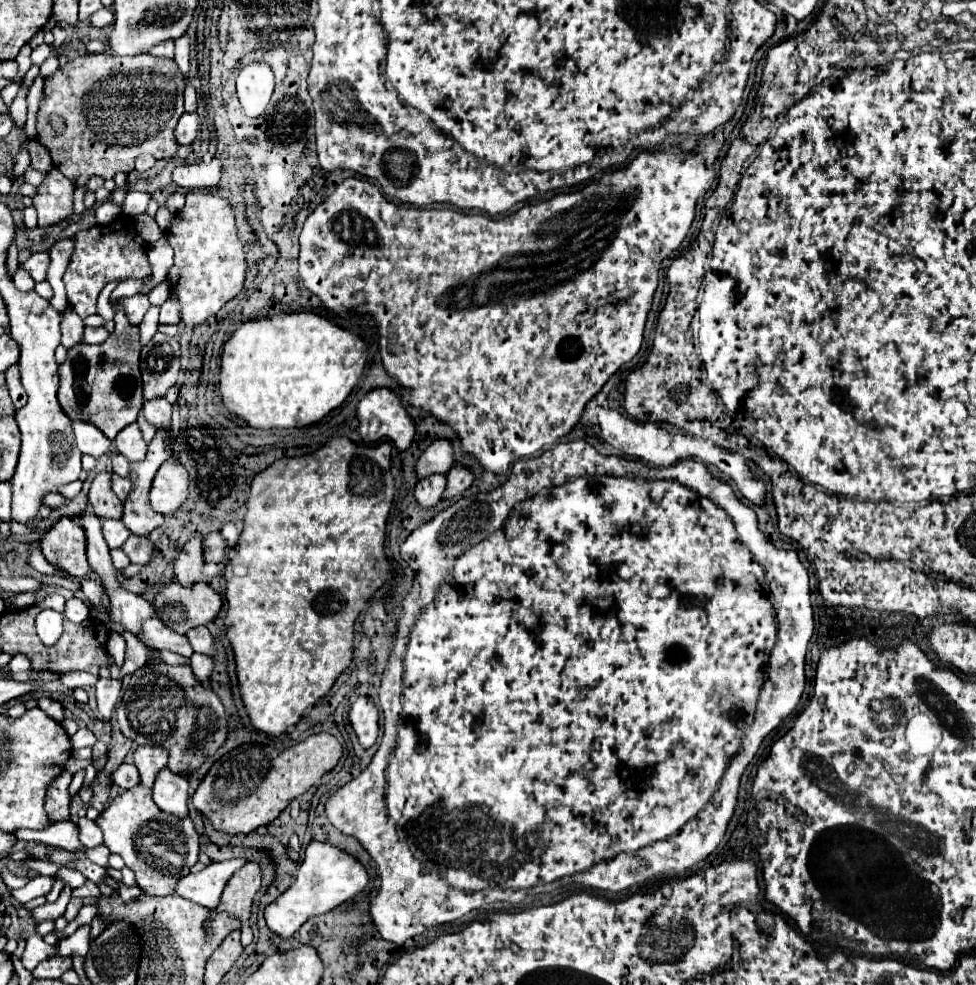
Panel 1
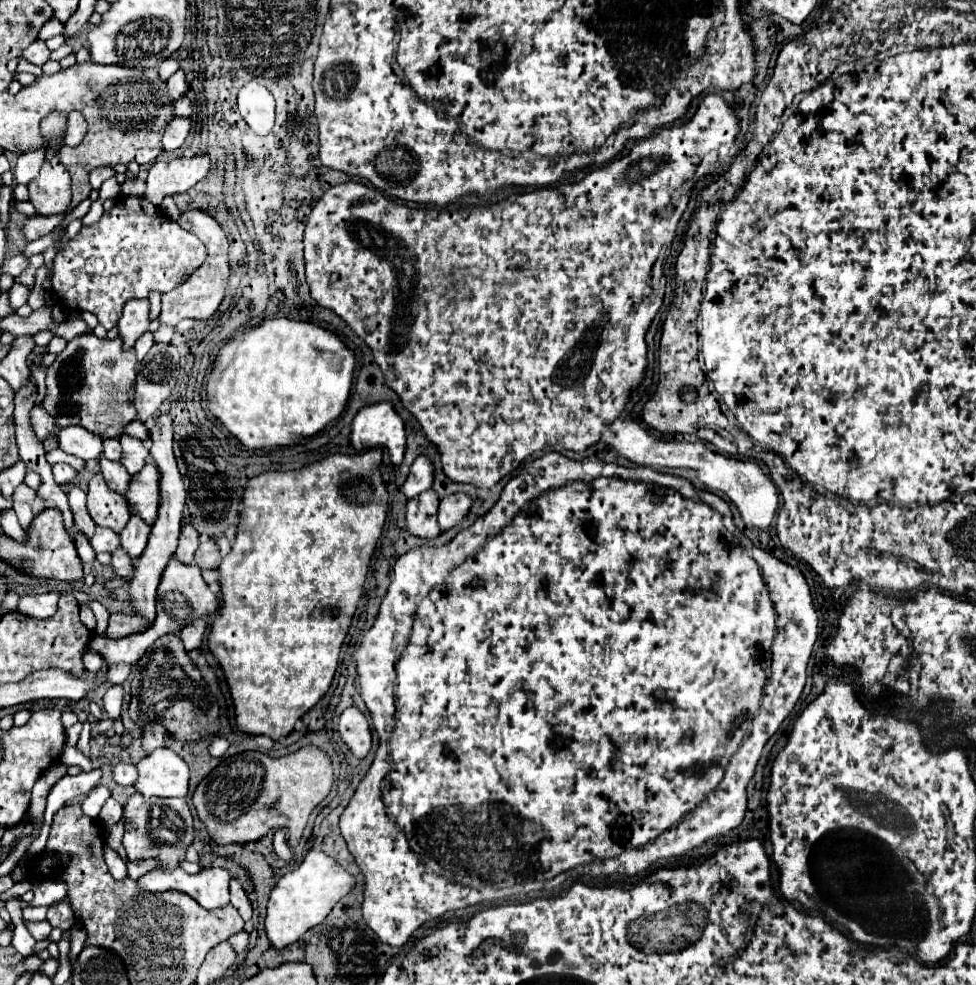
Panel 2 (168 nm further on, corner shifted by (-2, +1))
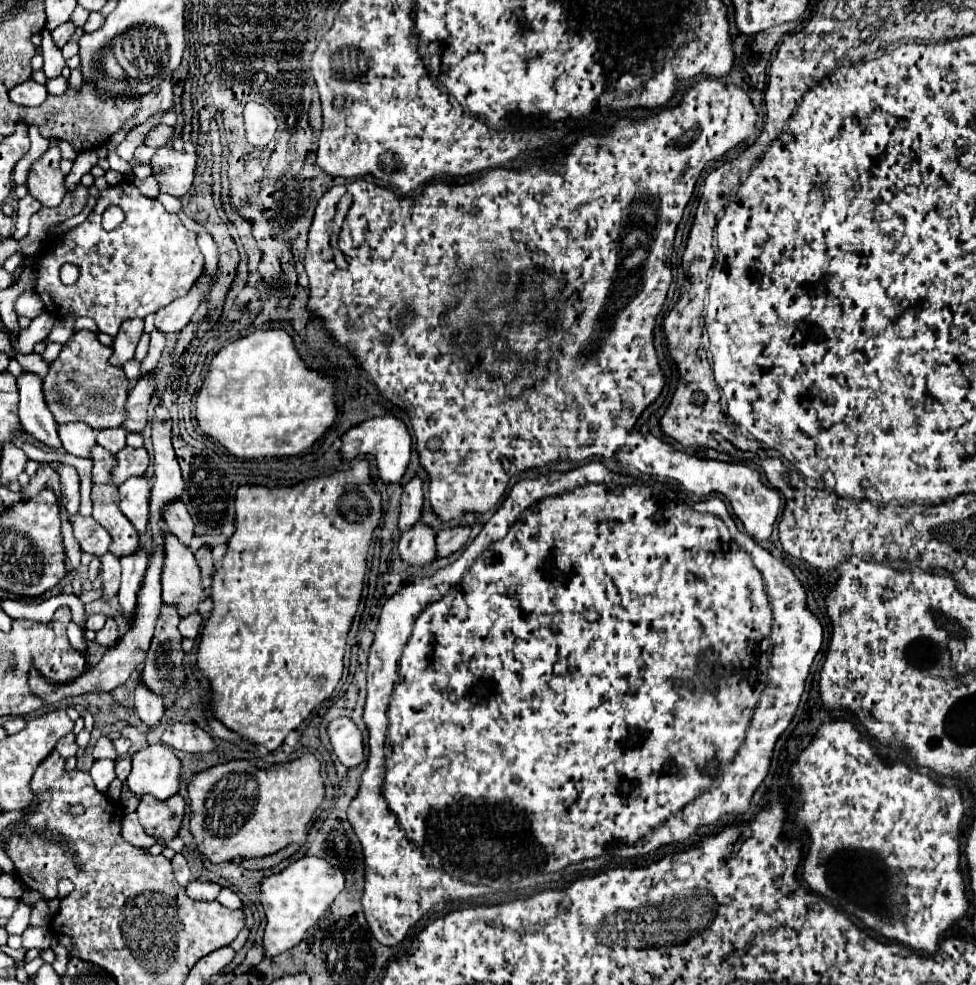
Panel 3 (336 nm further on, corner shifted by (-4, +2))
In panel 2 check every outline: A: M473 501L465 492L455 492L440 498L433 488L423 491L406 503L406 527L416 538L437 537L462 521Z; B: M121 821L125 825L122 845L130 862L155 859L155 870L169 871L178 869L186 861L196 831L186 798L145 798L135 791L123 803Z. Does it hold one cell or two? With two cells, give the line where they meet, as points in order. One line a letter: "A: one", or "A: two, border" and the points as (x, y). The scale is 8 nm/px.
A: two, border (440, 498), (437, 508), (437, 524), (442, 531)
B: one

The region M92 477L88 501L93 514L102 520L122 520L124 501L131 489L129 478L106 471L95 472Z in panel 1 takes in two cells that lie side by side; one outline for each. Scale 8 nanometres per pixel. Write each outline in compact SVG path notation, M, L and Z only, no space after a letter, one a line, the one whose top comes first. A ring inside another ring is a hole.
M95 472L92 477L88 501L93 514L102 520L122 520L124 501L112 492L110 472Z
M110 472L111 489L119 500L125 501L131 489L131 482L128 477L118 476L115 472Z

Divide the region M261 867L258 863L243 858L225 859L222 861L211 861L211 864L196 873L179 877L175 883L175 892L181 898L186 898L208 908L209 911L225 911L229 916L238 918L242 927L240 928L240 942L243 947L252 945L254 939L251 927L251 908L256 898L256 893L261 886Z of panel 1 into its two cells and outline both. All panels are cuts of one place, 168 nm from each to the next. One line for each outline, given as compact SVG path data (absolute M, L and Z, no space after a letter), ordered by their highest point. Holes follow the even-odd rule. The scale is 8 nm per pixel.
M243 858L211 861L204 870L179 877L175 883L175 892L181 898L214 911L220 904L221 895L229 878L247 862L248 860Z
M248 861L229 878L216 909L216 911L228 912L229 916L238 918L241 922L240 942L243 947L252 945L254 939L250 915L261 881L260 865Z

